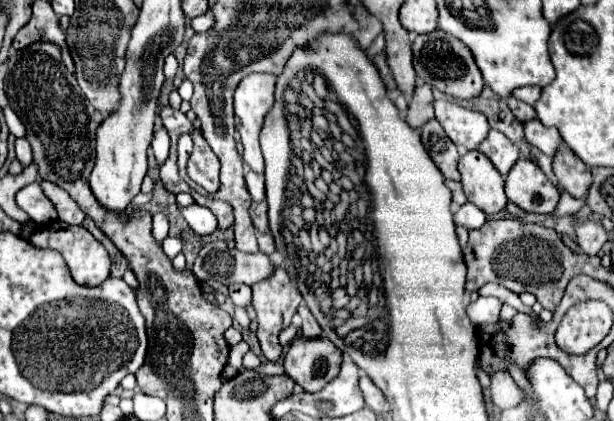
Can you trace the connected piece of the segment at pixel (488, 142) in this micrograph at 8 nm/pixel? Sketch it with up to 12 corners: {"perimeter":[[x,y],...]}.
{"perimeter":[[491,130],[479,150],[507,176],[519,148]]}

